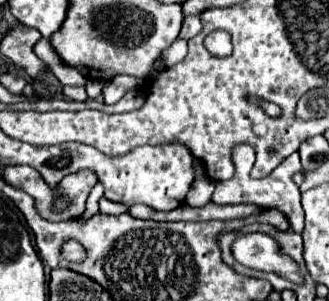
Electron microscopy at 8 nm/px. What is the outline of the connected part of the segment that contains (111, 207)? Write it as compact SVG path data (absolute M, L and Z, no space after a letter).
M100 198L100 212L104 212L104 214L122 214L124 210L128 210L128 206L118 204L118 202L110 202L106 198Z

